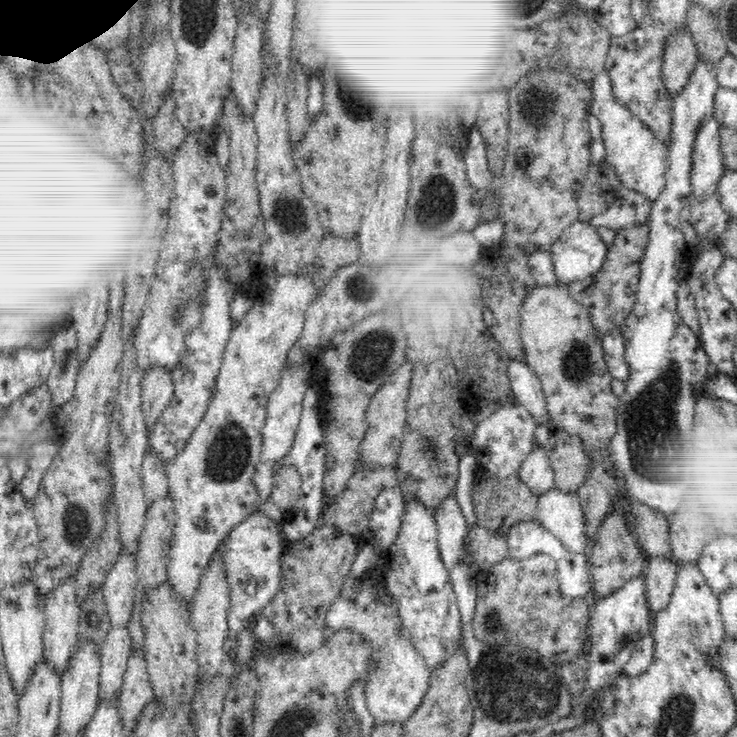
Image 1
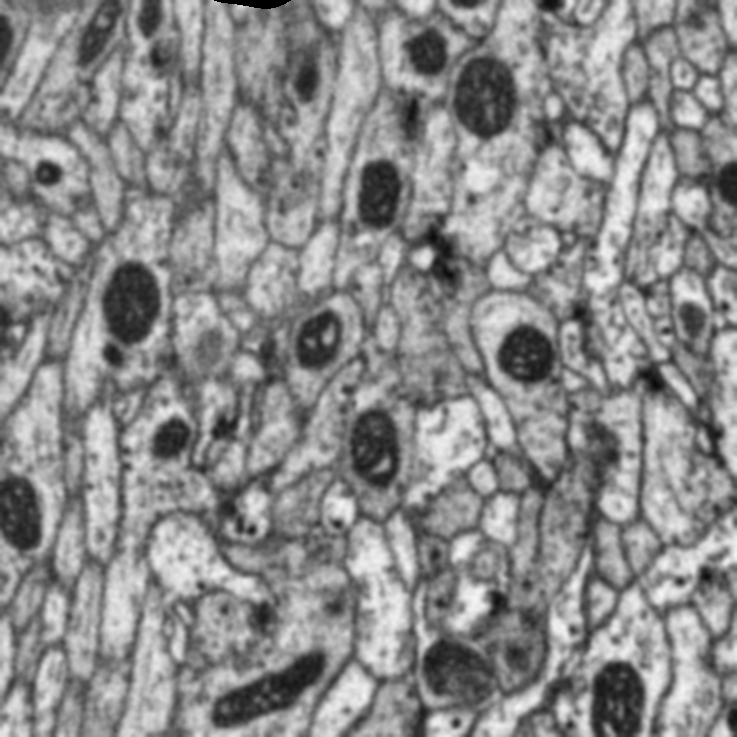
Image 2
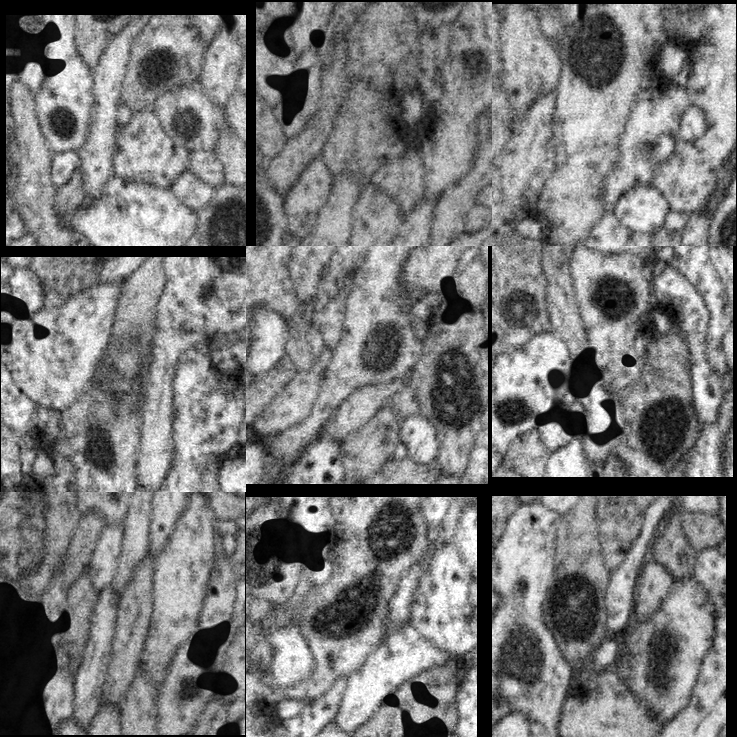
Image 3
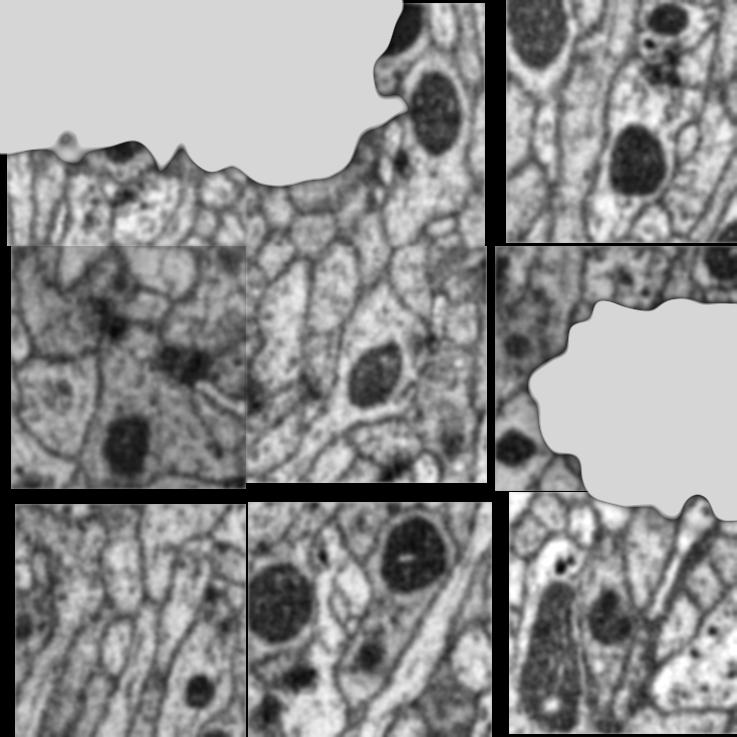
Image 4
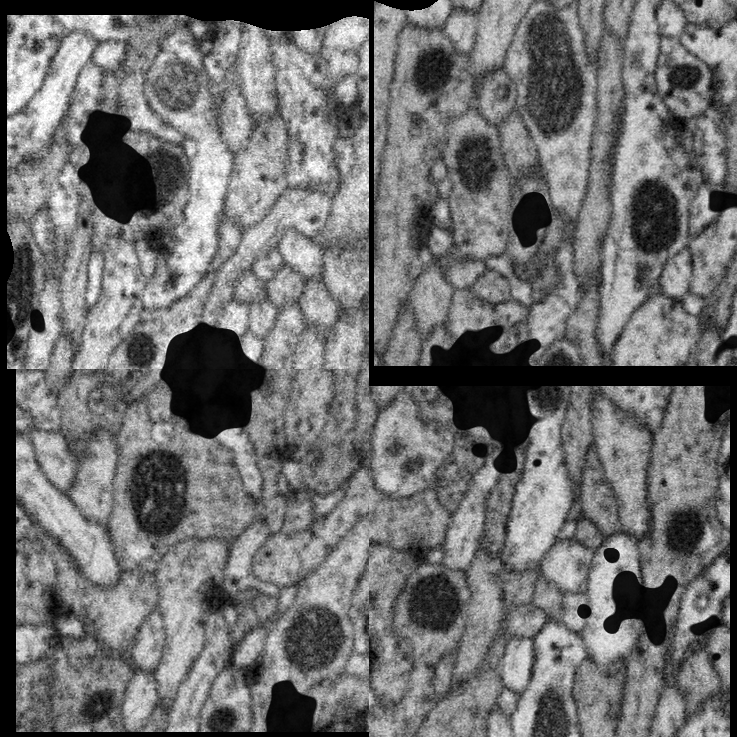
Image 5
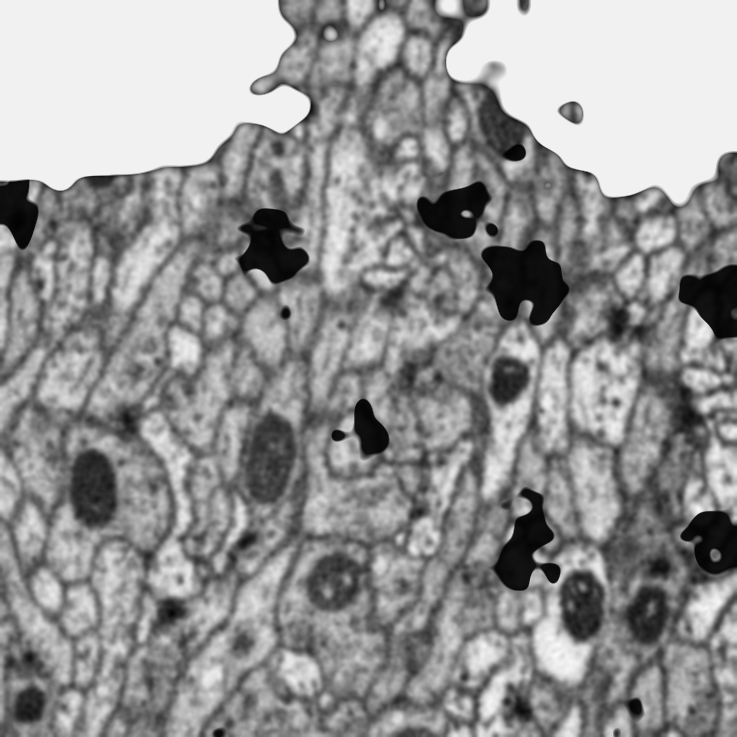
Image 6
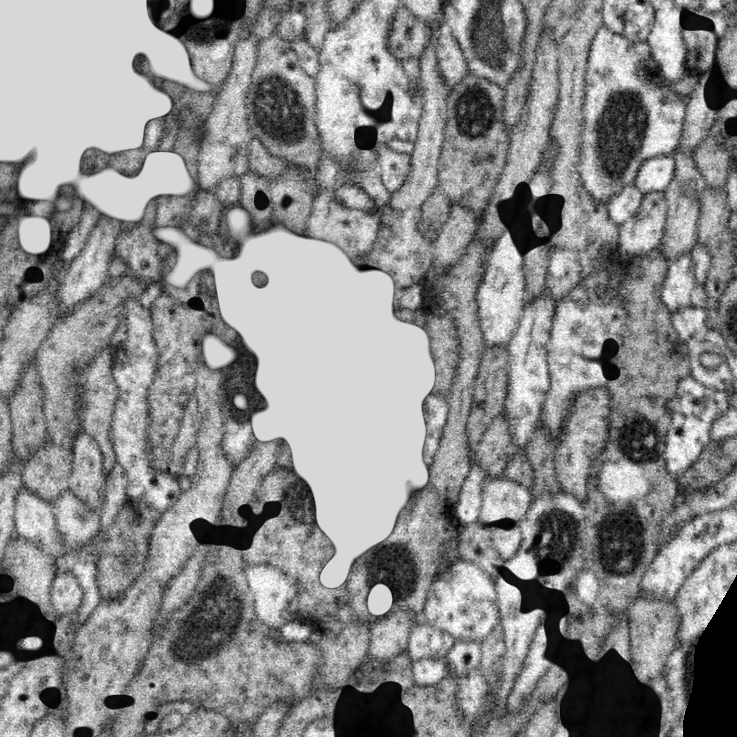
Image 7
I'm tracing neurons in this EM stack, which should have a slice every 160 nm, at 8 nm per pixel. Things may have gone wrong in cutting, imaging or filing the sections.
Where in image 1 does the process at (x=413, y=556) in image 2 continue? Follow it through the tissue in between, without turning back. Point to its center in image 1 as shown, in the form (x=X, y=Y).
(x=452, y=525)

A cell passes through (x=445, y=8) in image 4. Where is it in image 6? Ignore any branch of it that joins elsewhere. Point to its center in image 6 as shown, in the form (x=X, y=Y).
(x=457, y=125)

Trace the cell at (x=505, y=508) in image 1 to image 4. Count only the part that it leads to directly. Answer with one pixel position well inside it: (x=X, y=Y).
(x=549, y=510)

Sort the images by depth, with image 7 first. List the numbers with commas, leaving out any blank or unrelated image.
7, 6, 5, 4, 3, 2, 1

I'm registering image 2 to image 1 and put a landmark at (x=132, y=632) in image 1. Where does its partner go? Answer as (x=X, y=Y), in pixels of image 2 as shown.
(x=73, y=620)

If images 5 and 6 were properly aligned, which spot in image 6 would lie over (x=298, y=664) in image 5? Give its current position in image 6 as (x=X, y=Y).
(x=228, y=667)

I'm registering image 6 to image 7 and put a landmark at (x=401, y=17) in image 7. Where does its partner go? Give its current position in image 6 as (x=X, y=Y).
(x=405, y=97)

